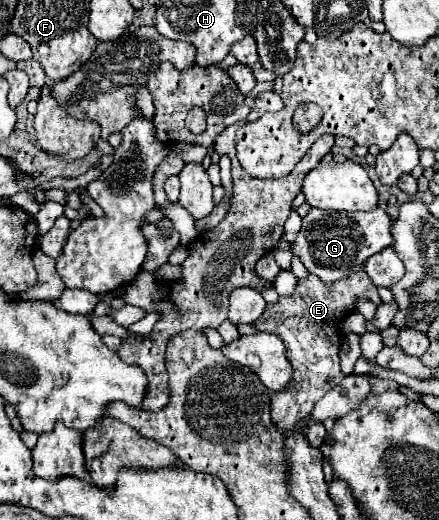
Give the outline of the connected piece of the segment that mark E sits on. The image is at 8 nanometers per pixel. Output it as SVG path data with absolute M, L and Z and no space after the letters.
M366 272L348 274L336 282L324 282L318 276L308 274L296 282L296 290L292 296L280 296L278 302L266 304L262 316L254 322L254 328L260 332L276 334L284 346L286 356L292 364L292 380L288 388L280 392L272 392L270 408L272 408L272 422L280 428L280 432L294 430L300 420L312 412L314 404L336 384L342 382L344 372L340 368L340 346L342 346L342 328L338 322L350 312L356 310L356 302L360 298L370 300L374 306L380 306L382 300L376 292L372 280L368 280Z

